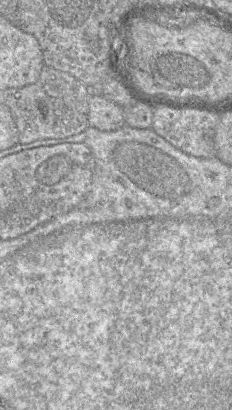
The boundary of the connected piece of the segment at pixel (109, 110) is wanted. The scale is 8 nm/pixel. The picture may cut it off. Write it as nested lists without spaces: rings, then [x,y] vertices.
[[[102,95],[89,98],[89,127],[114,131],[125,125],[124,108]]]

